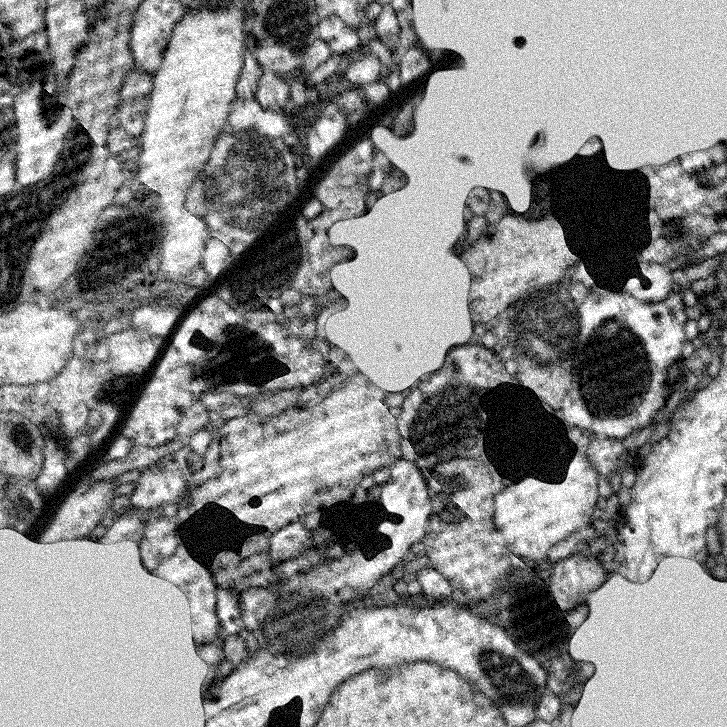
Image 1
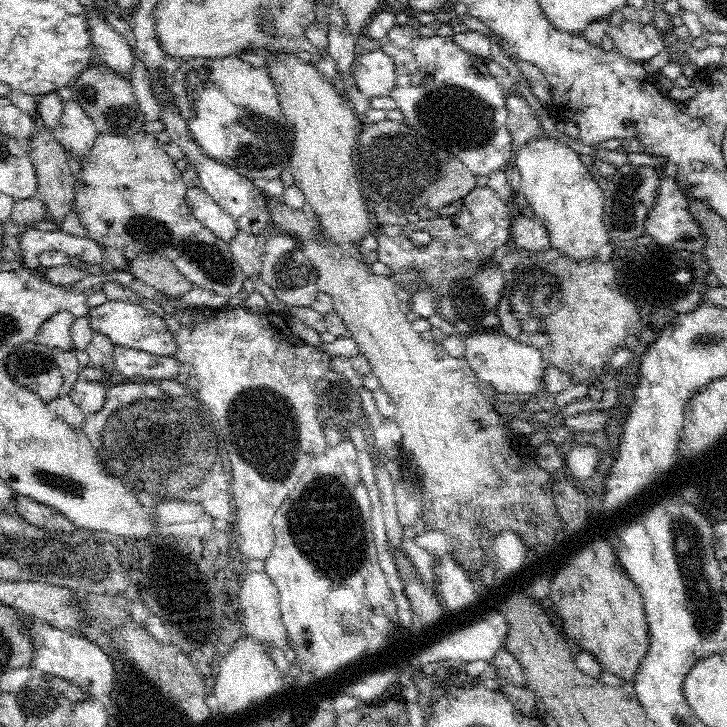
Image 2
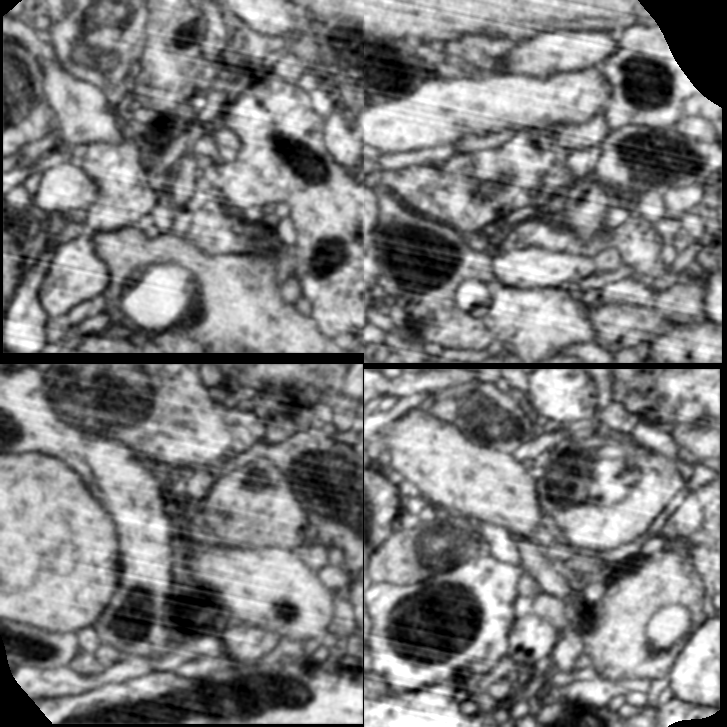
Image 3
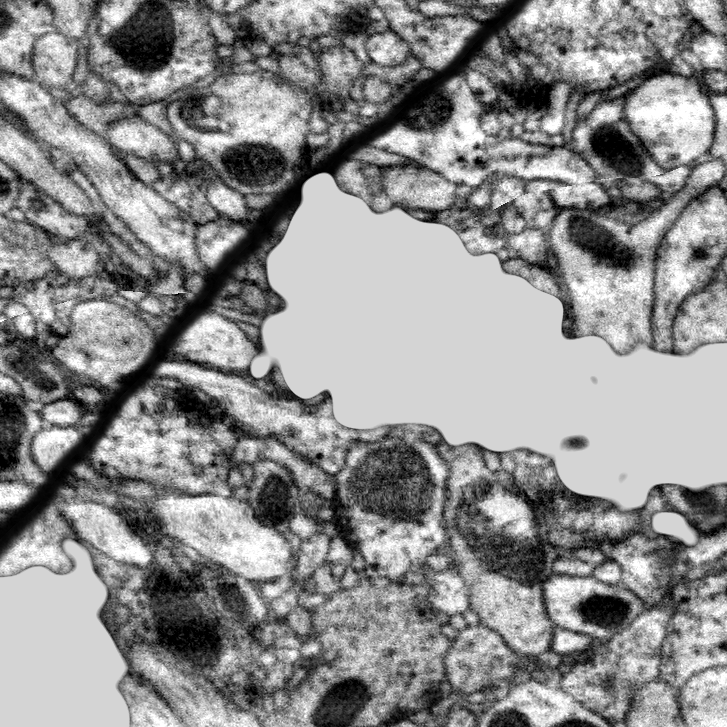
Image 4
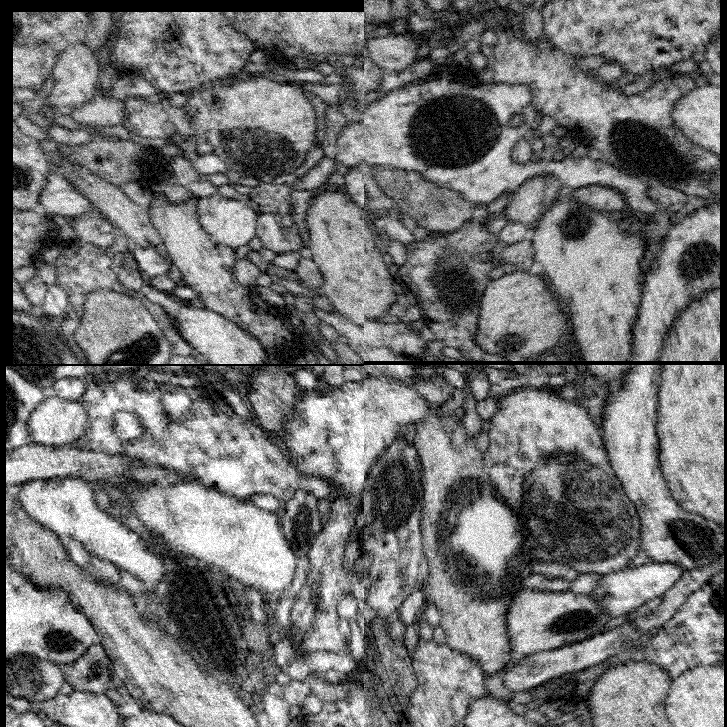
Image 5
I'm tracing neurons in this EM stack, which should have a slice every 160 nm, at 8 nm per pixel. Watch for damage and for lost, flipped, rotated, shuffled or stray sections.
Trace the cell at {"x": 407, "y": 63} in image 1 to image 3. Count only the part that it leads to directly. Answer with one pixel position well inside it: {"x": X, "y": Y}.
{"x": 635, "y": 293}

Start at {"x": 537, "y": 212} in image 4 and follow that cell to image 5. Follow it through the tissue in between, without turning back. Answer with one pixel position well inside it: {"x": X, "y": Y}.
{"x": 533, "y": 200}

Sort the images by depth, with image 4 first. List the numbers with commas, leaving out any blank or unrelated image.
4, 5, 3, 1, 2

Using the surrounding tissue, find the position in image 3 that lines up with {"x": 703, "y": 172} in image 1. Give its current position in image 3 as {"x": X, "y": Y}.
{"x": 652, "y": 636}

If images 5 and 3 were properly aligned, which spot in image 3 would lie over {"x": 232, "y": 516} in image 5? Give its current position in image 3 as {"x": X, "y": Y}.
{"x": 405, "y": 138}

